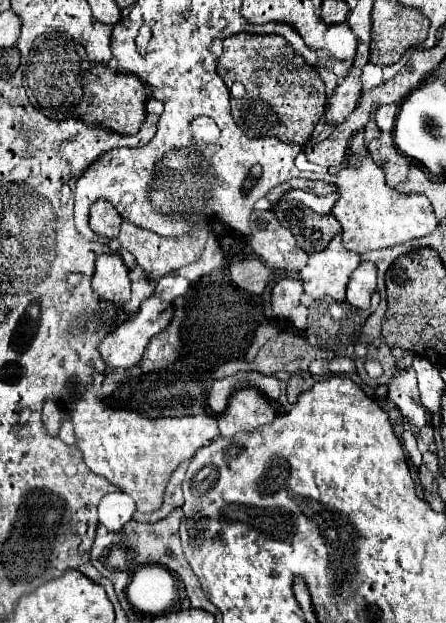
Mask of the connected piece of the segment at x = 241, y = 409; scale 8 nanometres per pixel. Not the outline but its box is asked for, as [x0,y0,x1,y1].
[219,387,275,437]

